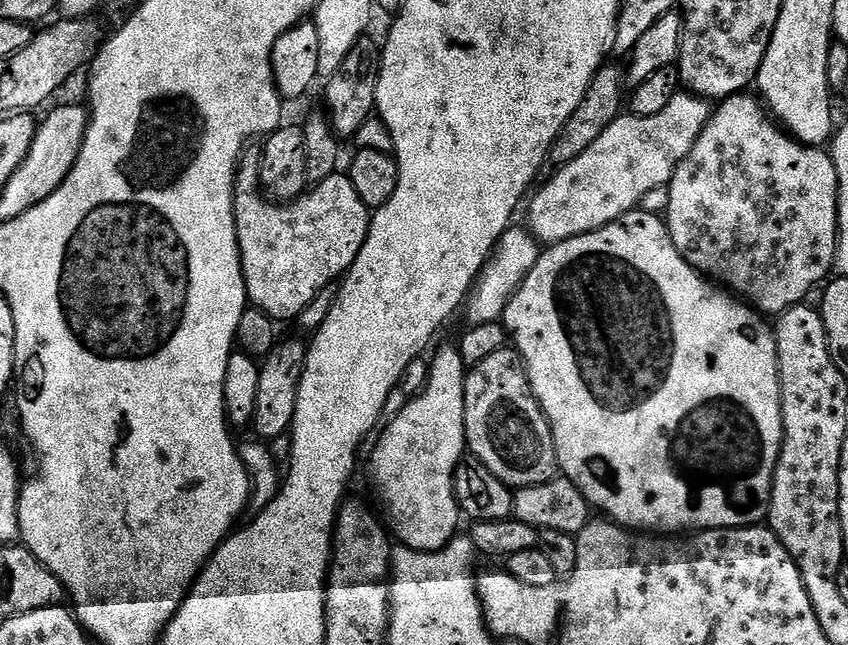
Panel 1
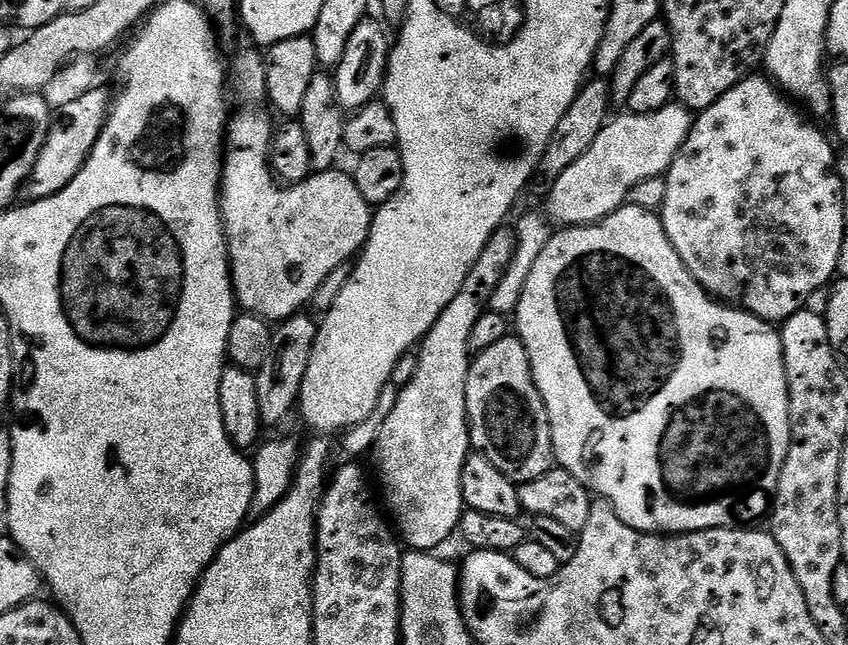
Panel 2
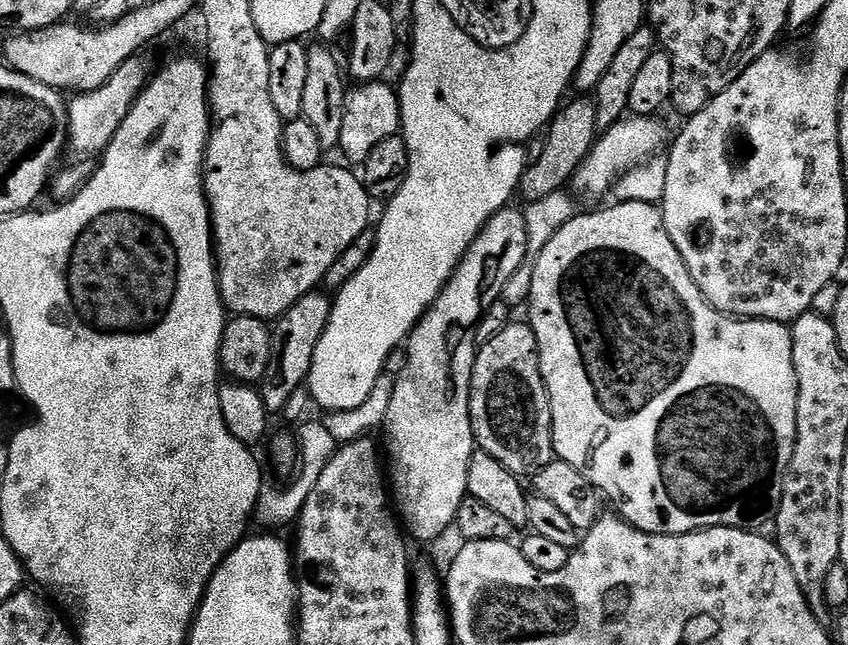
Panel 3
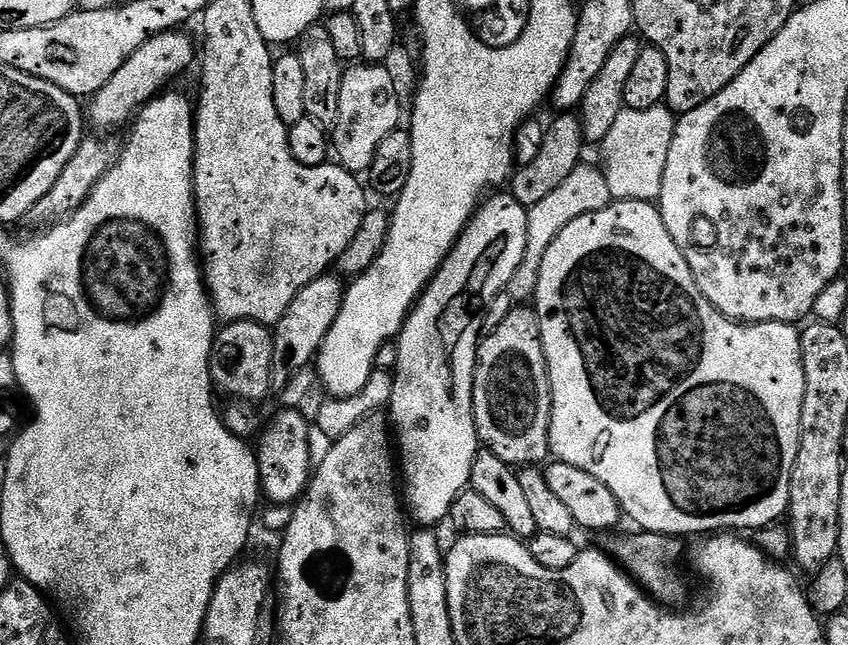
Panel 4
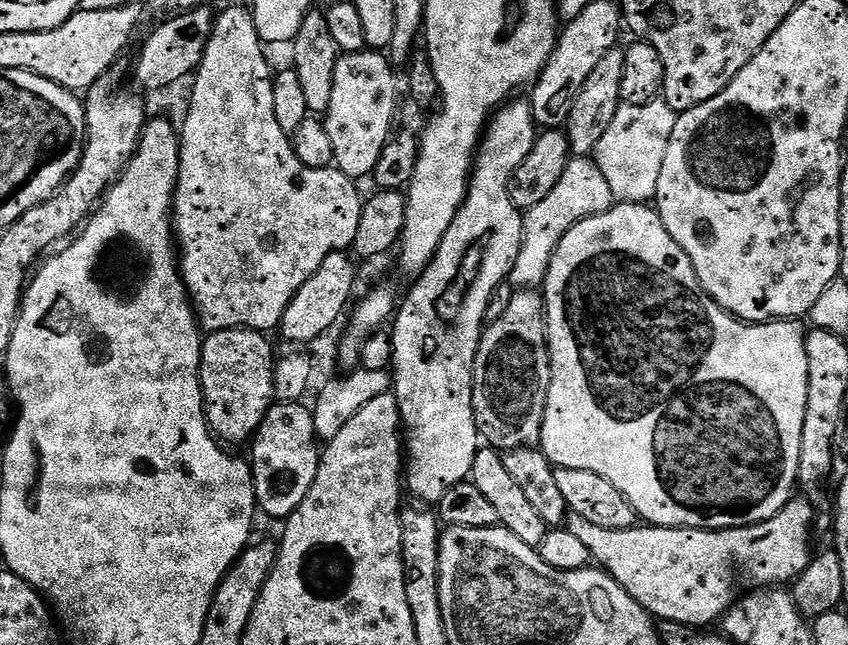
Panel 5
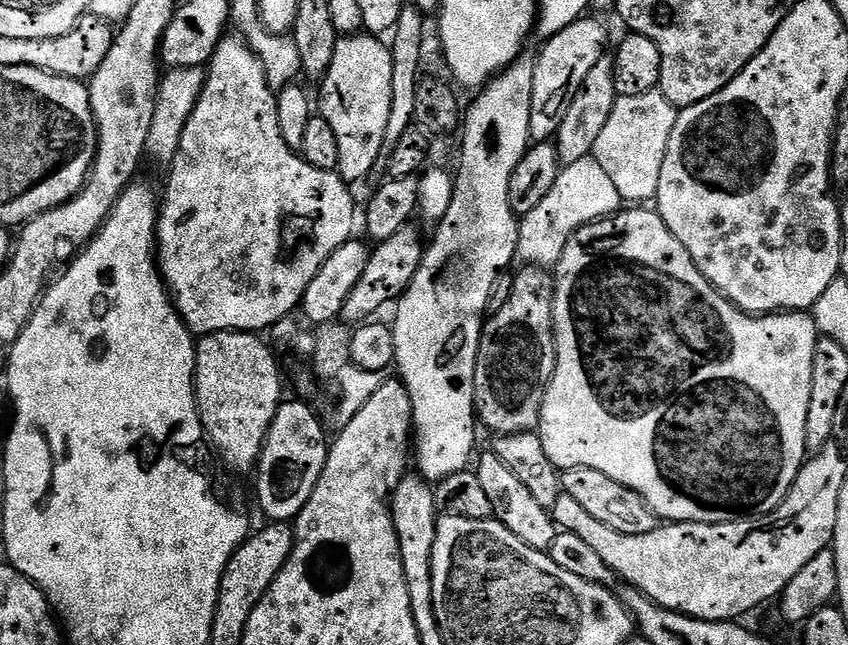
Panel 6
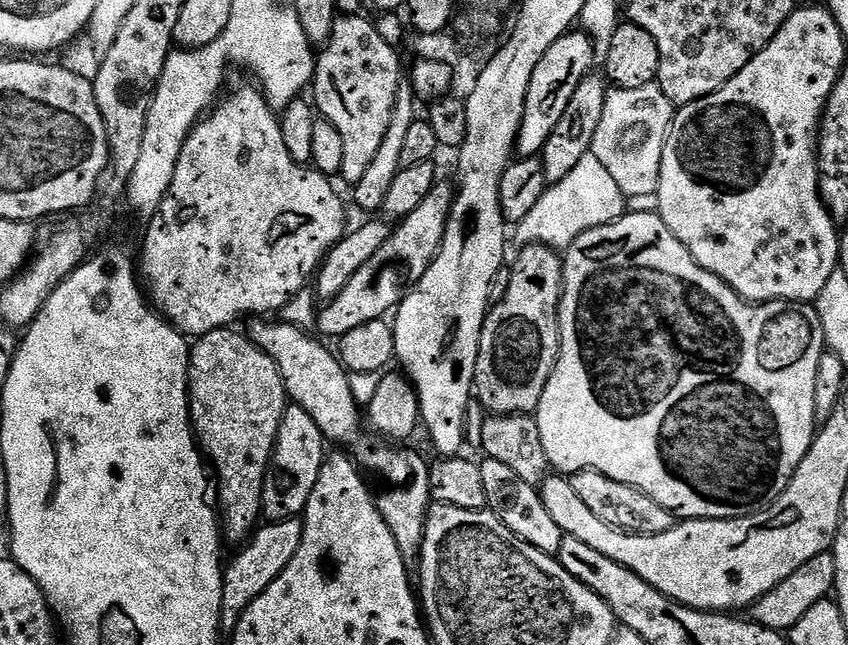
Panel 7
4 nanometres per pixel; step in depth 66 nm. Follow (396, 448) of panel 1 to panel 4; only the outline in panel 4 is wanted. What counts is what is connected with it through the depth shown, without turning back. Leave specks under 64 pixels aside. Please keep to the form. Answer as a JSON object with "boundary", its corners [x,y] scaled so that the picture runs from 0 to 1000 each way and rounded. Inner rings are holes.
{"boundary":[[[598,296],[577,302],[548,350],[472,513],[463,614],[455,639],[469,690],[474,775],[480,798],[495,811],[492,814],[522,814],[535,772],[553,755],[564,699],[557,606],[571,485],[585,457],[598,448],[611,412],[616,412],[621,355],[621,322]]]}

